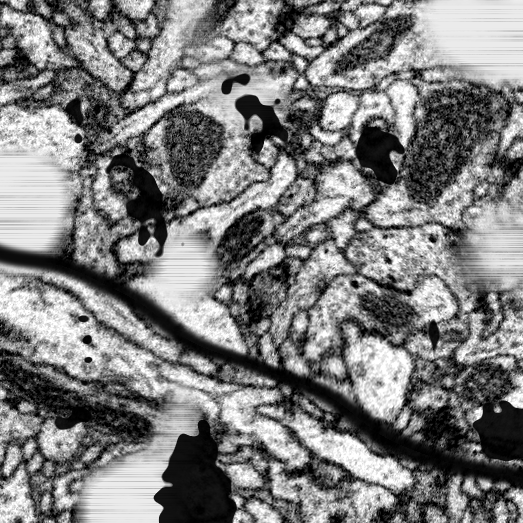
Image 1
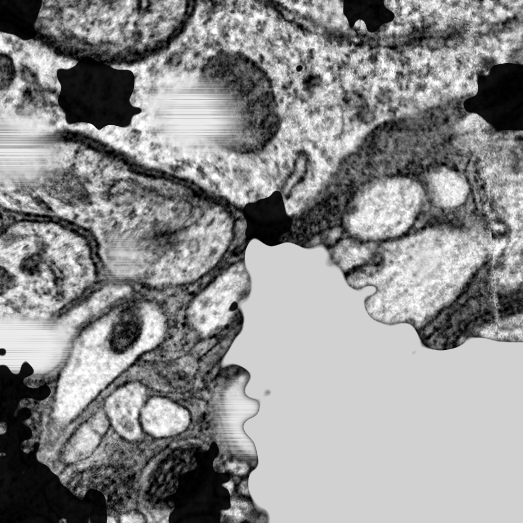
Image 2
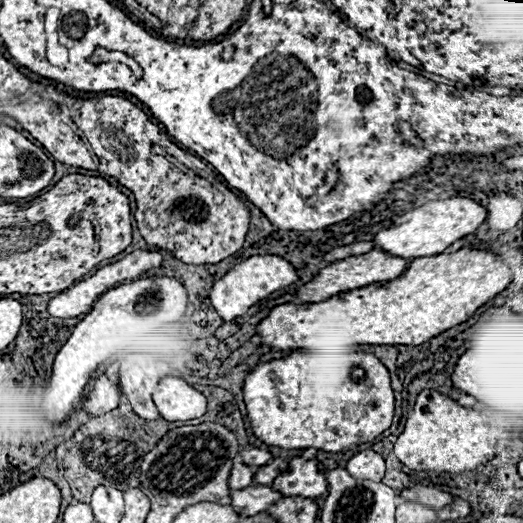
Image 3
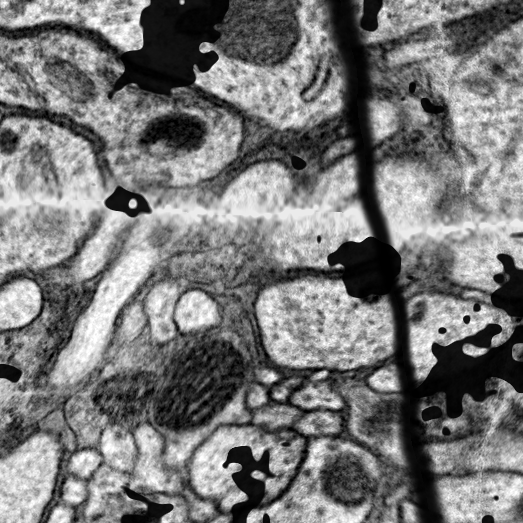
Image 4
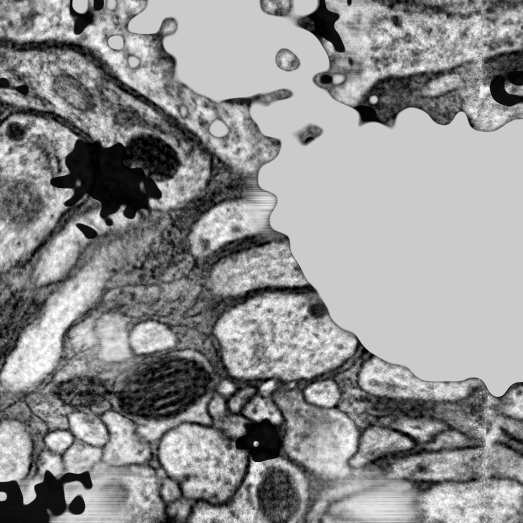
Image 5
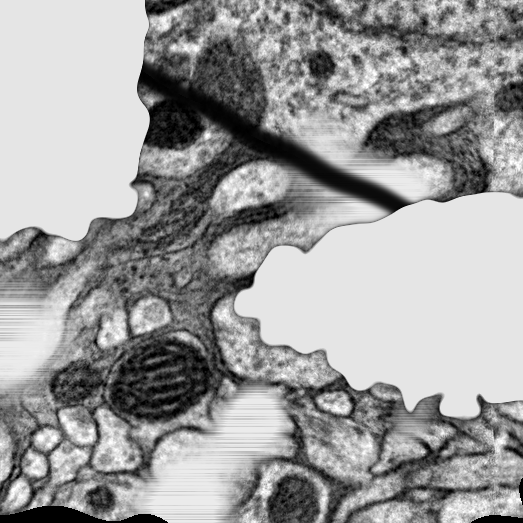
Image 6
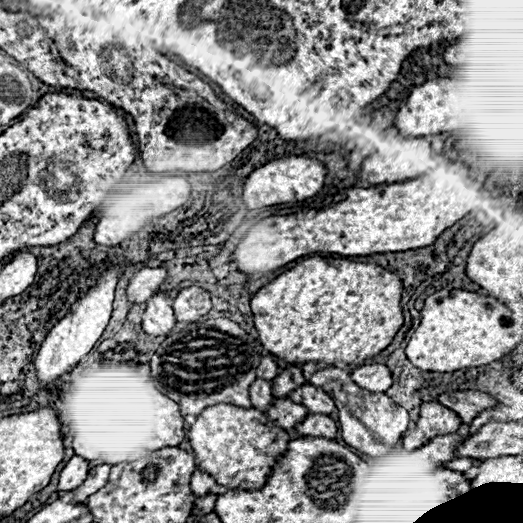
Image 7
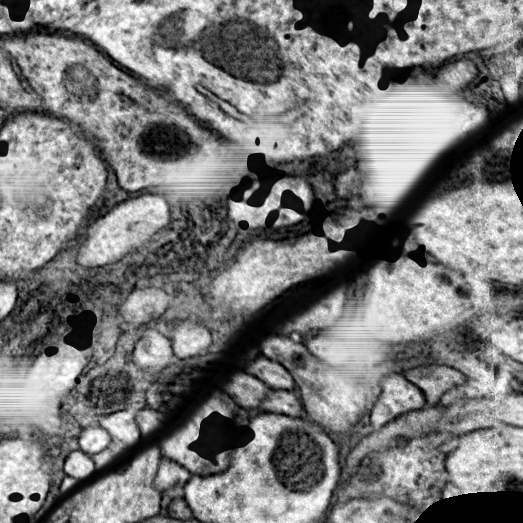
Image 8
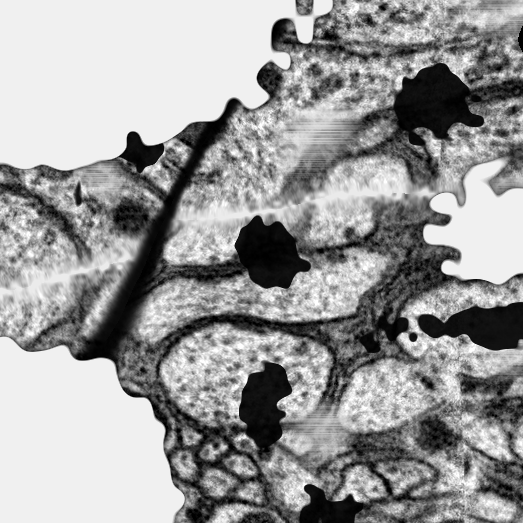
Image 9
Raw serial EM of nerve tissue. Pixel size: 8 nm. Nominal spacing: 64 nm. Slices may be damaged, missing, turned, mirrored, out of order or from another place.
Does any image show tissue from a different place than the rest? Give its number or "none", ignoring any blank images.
1

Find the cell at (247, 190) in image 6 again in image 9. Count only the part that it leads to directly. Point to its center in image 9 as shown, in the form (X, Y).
(212, 245)

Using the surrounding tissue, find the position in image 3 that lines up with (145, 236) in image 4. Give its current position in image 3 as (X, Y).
(130, 301)

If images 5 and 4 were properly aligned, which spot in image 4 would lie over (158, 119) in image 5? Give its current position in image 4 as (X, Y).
(178, 94)

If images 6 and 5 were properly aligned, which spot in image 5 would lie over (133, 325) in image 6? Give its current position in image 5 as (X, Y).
(135, 345)

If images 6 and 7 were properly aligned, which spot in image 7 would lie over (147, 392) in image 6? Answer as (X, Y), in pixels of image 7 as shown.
(189, 373)

